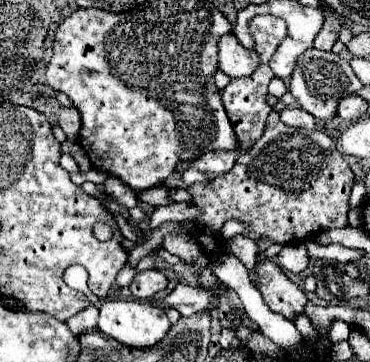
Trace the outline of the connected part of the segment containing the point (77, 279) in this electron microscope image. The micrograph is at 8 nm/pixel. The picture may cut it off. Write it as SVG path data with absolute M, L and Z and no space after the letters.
M70 266L65 271L63 279L70 288L83 292L87 296L90 305L98 304L99 298L97 298L97 296L95 296L92 292L88 290L88 273L85 268L83 268L83 266Z

